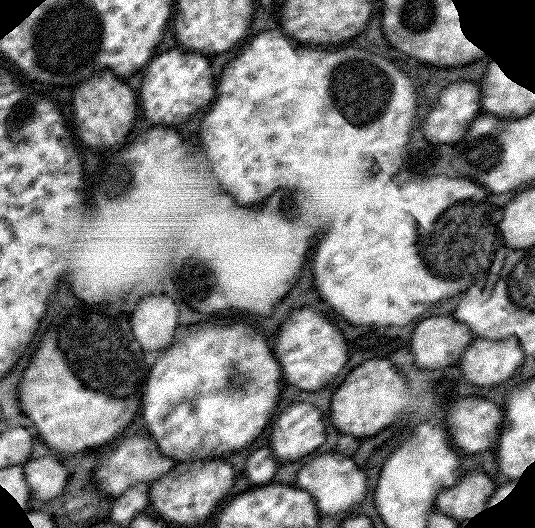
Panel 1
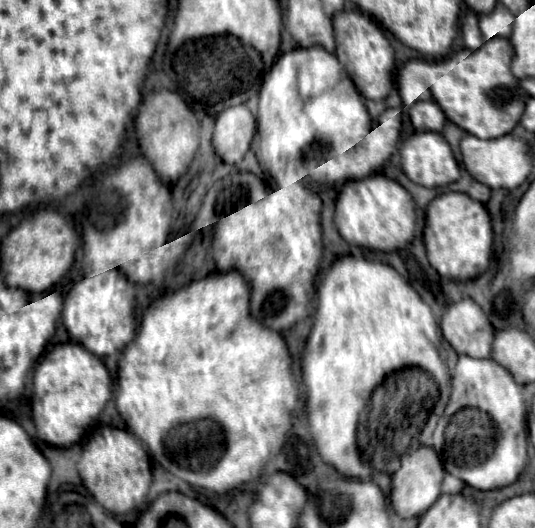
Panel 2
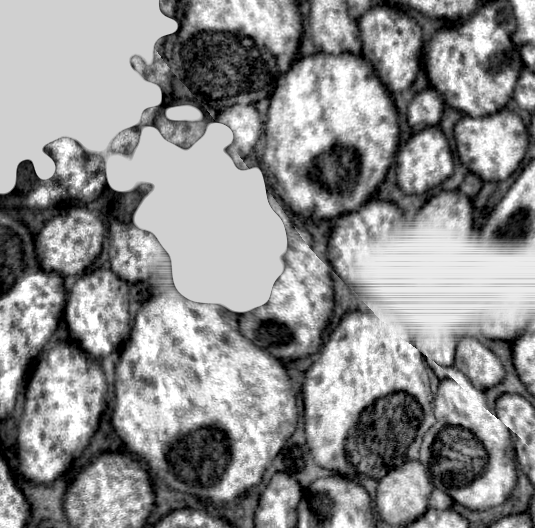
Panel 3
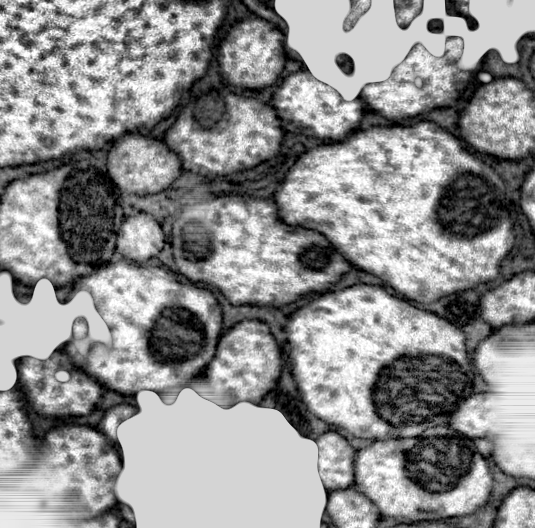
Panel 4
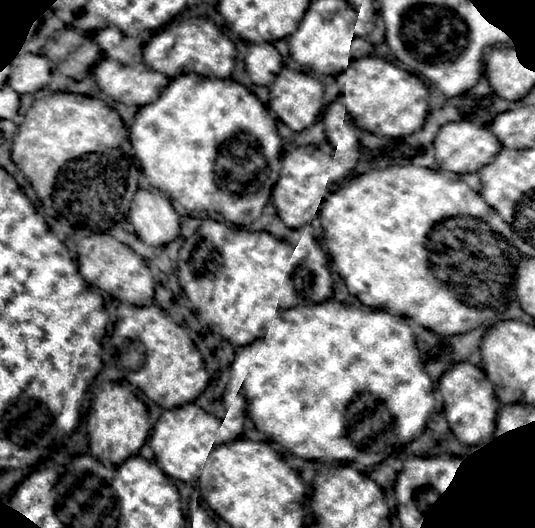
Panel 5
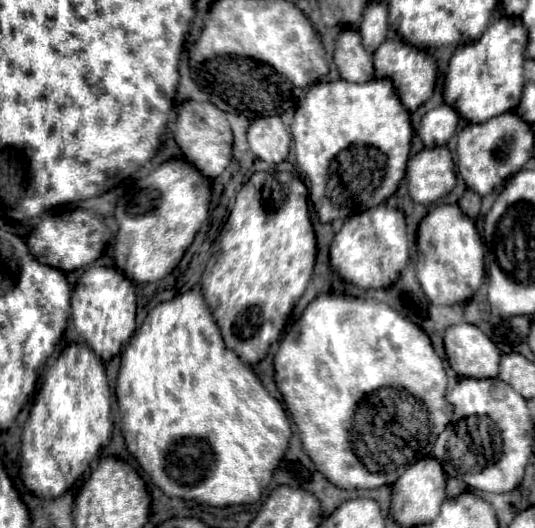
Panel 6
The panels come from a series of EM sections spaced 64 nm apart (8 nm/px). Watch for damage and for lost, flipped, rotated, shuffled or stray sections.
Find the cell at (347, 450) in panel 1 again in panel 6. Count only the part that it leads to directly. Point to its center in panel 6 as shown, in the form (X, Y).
(470, 205)

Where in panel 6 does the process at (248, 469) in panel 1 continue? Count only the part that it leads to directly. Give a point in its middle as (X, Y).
(438, 126)

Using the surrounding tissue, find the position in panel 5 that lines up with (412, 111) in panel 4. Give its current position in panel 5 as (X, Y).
(270, 459)

